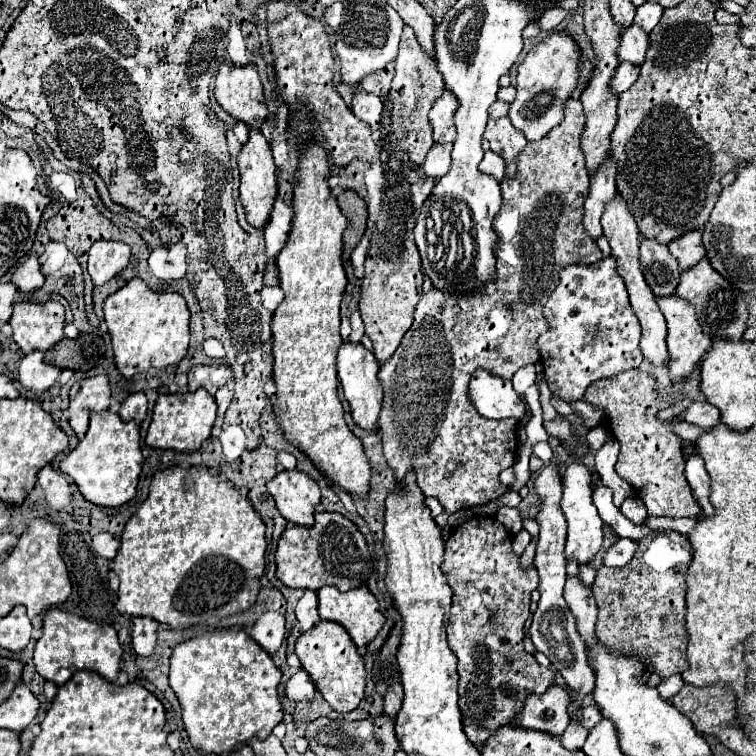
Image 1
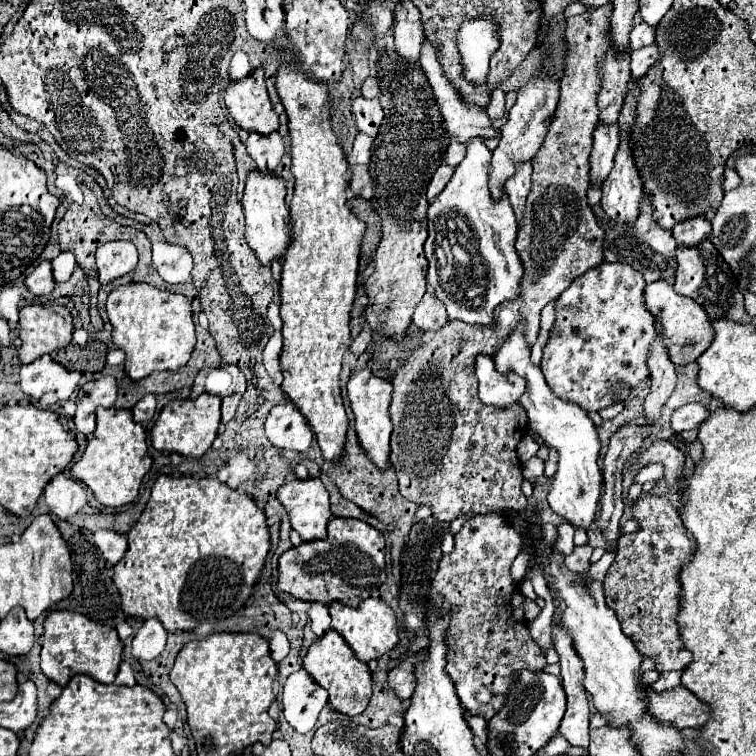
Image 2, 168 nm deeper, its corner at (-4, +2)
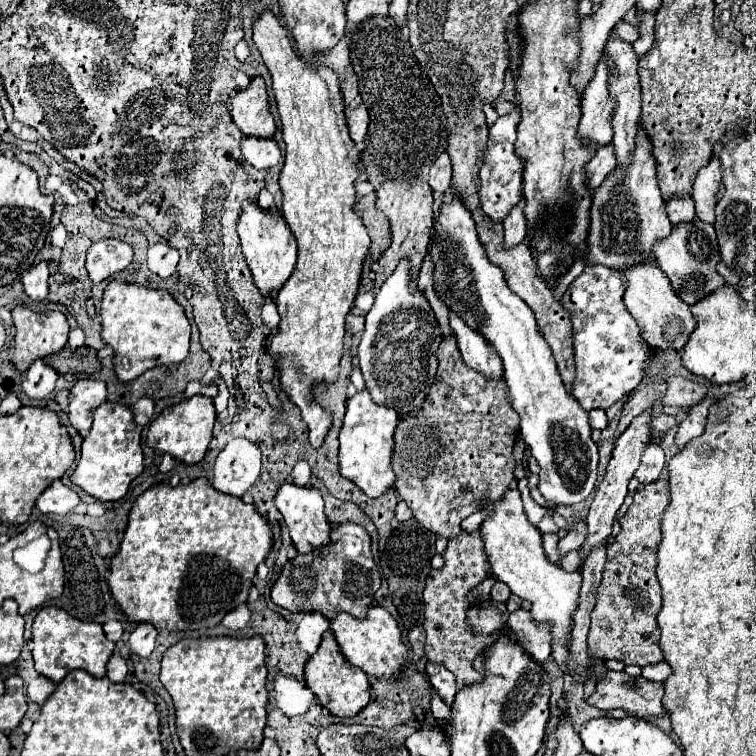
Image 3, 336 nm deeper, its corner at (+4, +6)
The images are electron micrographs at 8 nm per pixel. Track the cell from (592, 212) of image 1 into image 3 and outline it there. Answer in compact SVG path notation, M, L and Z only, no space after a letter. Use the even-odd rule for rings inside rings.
M605 53L597 63L595 75L583 91L583 117L579 121L579 137L589 143L609 145L613 139L613 99L609 97L609 65L605 65Z

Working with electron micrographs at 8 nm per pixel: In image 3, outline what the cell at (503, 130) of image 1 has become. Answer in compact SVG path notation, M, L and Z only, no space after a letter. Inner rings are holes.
M521 199L509 213L509 217L503 221L503 229L505 229L505 245L509 245L509 249L513 245L519 245L525 241L527 235L527 225L525 225L525 213L523 213L525 201Z

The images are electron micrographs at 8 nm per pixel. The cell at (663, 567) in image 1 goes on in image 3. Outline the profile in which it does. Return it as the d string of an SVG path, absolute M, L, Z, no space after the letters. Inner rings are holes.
M659 479L649 485L639 487L633 495L633 503L629 511L621 517L621 533L607 543L607 563L603 569L603 581L597 591L597 605L591 613L591 629L589 629L589 651L593 657L601 659L617 659L625 665L653 665L663 659L663 651L659 647L659 625L657 613L661 609L661 587L655 575L657 565L657 545L661 541L661 517L663 509L669 505L669 481Z

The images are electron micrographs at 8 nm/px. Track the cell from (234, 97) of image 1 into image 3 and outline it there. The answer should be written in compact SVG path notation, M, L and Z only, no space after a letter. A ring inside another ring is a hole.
M255 77L245 91L239 91L231 99L231 103L233 123L243 131L243 135L261 139L271 139L275 135L275 121L267 101L265 81L261 77Z

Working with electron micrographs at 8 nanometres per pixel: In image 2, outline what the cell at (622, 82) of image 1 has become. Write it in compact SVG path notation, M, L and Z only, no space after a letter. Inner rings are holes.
M657 45L641 47L631 53L631 77L641 79L657 59Z

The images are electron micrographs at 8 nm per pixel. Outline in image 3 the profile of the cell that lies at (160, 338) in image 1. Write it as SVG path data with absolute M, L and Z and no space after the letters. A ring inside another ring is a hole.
M109 281L101 301L101 339L115 351L115 373L121 381L133 381L147 369L185 361L189 353L191 323L183 307L163 289L147 289L135 283Z

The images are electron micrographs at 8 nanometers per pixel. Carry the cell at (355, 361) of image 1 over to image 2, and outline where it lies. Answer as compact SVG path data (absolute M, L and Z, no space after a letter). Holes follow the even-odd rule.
M365 367L361 371L351 371L349 383L347 383L347 395L351 401L351 409L355 413L355 427L357 437L361 441L361 447L369 455L369 459L385 469L389 465L389 435L393 431L391 419L389 419L389 401L391 401L391 383L377 377L371 367Z

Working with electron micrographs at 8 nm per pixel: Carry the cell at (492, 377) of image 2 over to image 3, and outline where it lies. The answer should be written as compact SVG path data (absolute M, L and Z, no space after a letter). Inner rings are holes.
M451 313L451 329L457 337L457 345L459 351L463 355L463 361L487 375L487 377L503 377L503 369L501 369L501 359L497 357L497 353L493 353L493 349L489 349L489 345L485 345L485 337L481 337L479 333L475 333L475 329L471 329L469 325L465 325L465 321L461 321L461 317L457 317L457 313Z

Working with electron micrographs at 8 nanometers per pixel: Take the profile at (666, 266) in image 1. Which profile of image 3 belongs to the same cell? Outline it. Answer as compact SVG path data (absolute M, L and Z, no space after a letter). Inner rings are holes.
M639 125L633 165L629 165L629 169L613 169L601 183L601 187L593 191L587 263L601 263L611 269L625 269L635 263L655 261L653 243L657 239L665 239L671 229L673 223L665 213L665 201L657 185L657 163L651 155L649 137L645 137L645 131Z

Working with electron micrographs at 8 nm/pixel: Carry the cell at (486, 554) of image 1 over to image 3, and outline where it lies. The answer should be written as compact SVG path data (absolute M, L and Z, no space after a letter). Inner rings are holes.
M465 533L453 537L447 543L447 551L443 555L445 567L441 571L433 569L427 577L427 587L423 591L423 601L425 601L425 655L433 663L445 665L449 671L455 673L457 677L457 687L471 685L475 681L483 681L483 675L473 669L473 659L477 653L481 655L499 635L479 635L473 633L471 627L467 625L467 611L471 603L467 601L467 591L477 587L487 575L489 575L489 561L483 551L483 541L479 533Z

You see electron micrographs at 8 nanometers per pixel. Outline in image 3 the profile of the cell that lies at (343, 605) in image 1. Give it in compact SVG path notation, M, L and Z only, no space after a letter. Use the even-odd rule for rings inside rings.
M369 607L369 615L365 619L355 619L347 613L339 613L331 621L331 631L335 633L335 639L347 657L347 661L359 669L363 669L367 675L397 681L403 673L403 667L407 663L407 645L401 641L401 631L397 621L391 617L391 613L385 607Z

